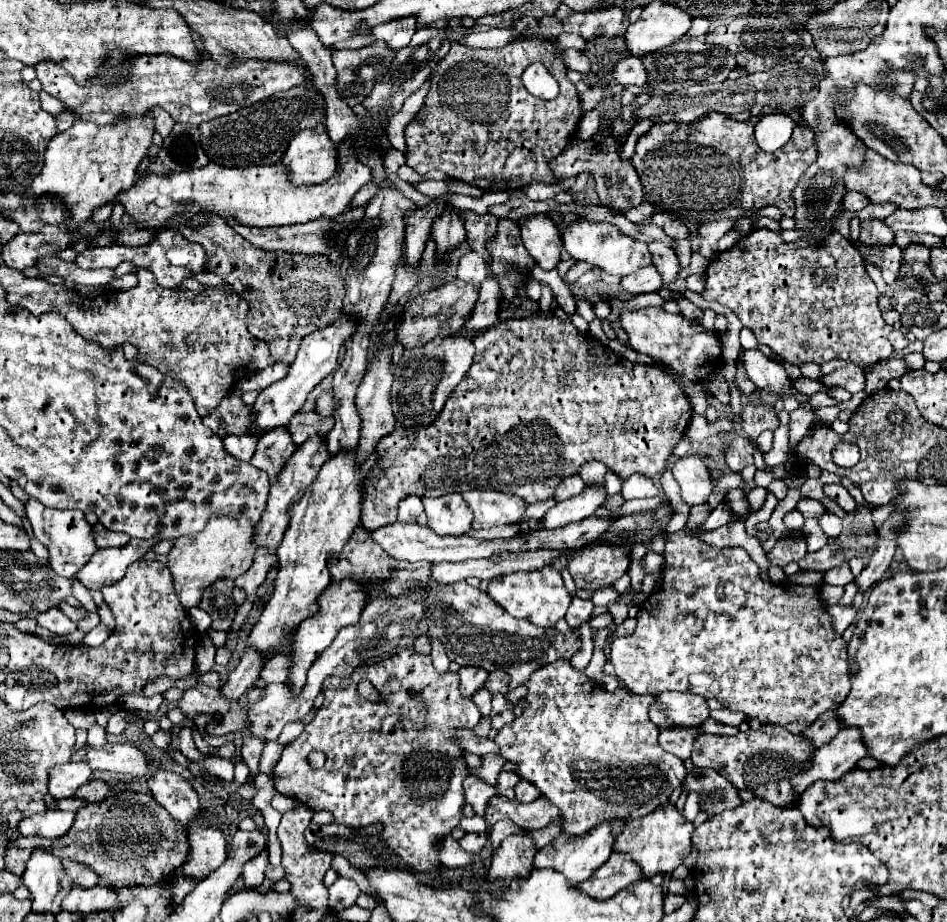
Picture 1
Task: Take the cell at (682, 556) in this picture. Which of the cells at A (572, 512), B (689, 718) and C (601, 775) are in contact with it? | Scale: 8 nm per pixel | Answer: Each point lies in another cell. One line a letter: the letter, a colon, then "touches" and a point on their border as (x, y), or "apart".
A: apart
B: touches (683, 691)
C: touches (638, 693)

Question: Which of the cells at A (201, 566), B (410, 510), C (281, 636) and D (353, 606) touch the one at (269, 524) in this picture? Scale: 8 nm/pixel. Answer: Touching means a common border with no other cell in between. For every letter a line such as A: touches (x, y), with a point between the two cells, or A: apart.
A: touches (253, 535)
B: apart
C: touches (298, 501)
D: apart

